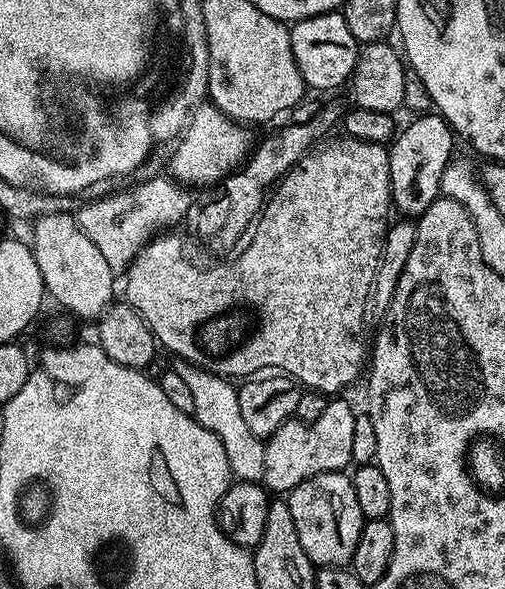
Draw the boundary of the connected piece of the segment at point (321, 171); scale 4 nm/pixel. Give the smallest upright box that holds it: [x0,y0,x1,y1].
[124,135,391,395]

